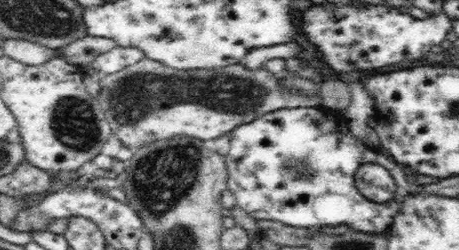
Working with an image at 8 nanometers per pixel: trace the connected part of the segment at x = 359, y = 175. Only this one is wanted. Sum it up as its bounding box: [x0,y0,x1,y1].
[355,163,396,204]

